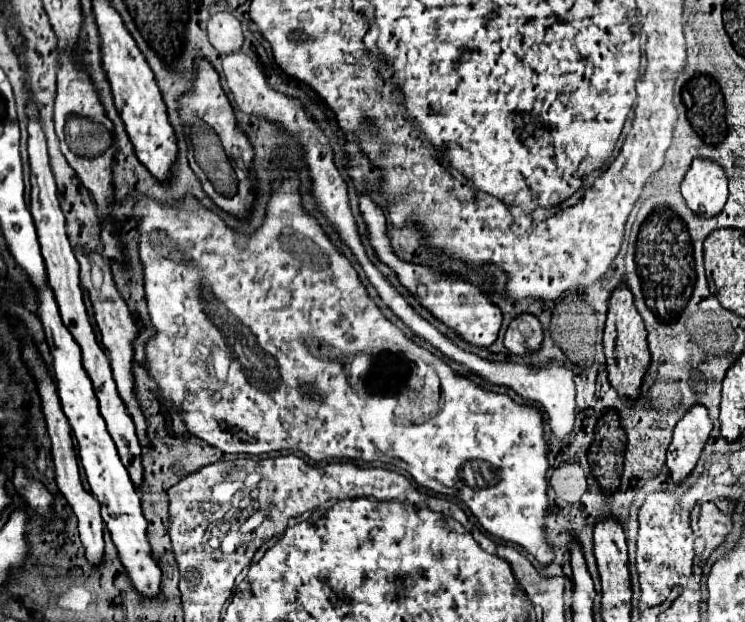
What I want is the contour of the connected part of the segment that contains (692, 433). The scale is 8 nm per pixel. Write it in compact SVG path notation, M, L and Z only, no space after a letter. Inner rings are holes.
M695 404L693 408L689 408L677 422L673 440L667 450L667 468L675 482L681 482L695 468L711 428L713 424L703 404Z

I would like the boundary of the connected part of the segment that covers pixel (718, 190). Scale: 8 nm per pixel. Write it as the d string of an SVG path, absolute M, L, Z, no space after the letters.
M695 158L681 182L681 194L693 212L715 216L727 202L727 184L729 178L717 162Z

